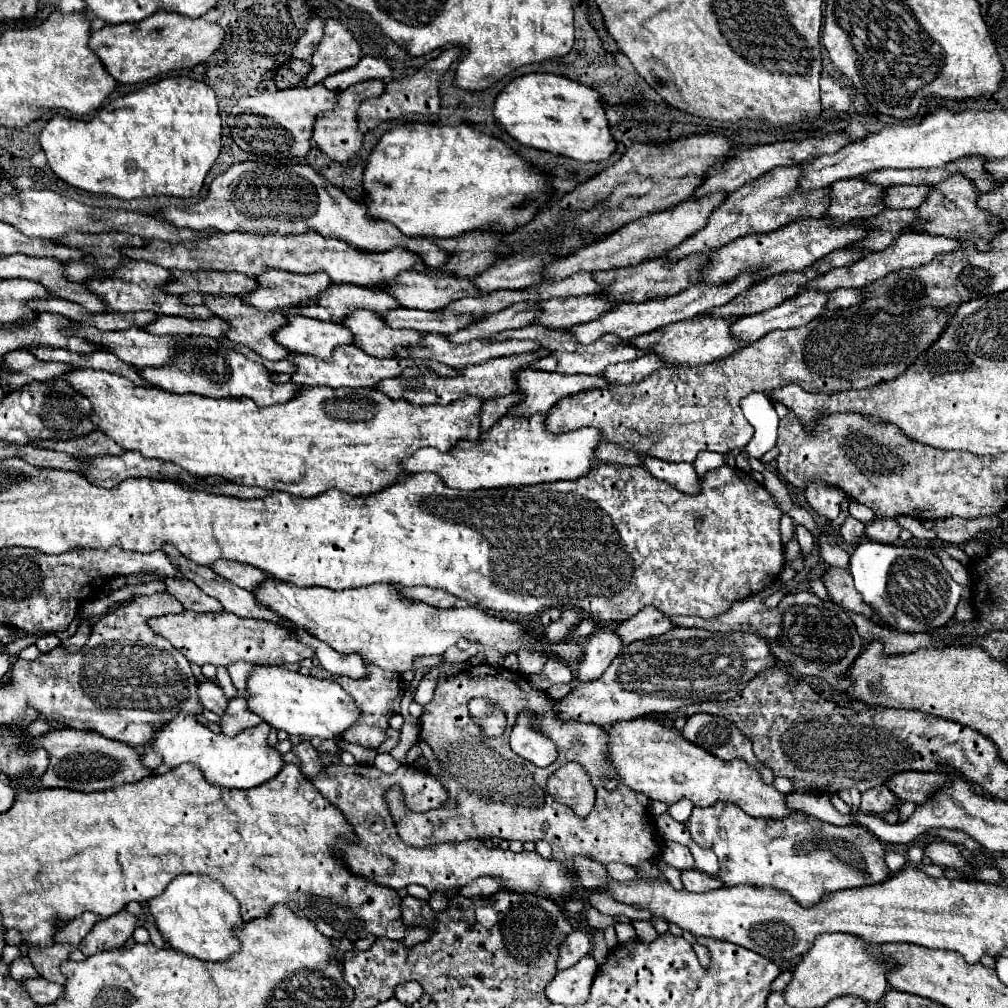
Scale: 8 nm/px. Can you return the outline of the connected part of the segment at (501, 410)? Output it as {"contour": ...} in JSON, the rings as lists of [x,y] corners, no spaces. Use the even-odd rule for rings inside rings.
{"contour":[[[512,394],[512,396],[504,396],[504,398],[496,398],[496,400],[484,400],[484,408],[482,408],[482,432],[490,430],[494,422],[498,422],[504,414],[510,412],[510,408],[520,402],[522,396],[520,394]]]}

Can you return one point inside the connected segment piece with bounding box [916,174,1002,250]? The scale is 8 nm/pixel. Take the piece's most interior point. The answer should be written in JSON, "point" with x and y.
{"point":[951,210]}

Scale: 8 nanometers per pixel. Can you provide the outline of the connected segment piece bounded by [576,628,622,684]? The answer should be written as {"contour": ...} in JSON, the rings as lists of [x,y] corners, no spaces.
{"contour":[[[604,628],[588,638],[586,650],[582,660],[576,666],[578,682],[594,682],[604,674],[604,670],[610,666],[610,662],[620,654],[622,644],[620,638],[614,634],[614,630]]]}

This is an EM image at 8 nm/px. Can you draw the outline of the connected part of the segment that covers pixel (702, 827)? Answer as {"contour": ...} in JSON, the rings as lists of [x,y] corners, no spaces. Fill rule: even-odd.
{"contour":[[[716,804],[712,808],[694,808],[692,816],[686,822],[686,828],[690,830],[692,840],[698,846],[714,850],[720,862],[718,878],[724,880],[726,886],[736,884],[750,884],[758,888],[768,886],[792,896],[804,908],[816,904],[816,900],[820,900],[824,894],[878,884],[890,876],[890,870],[884,862],[882,842],[876,840],[876,836],[872,840],[872,832],[868,832],[860,824],[834,826],[806,814],[788,816],[784,820],[776,820],[776,824],[764,824],[764,820],[752,820],[752,816],[748,816],[742,808],[736,808],[736,804]]]}

